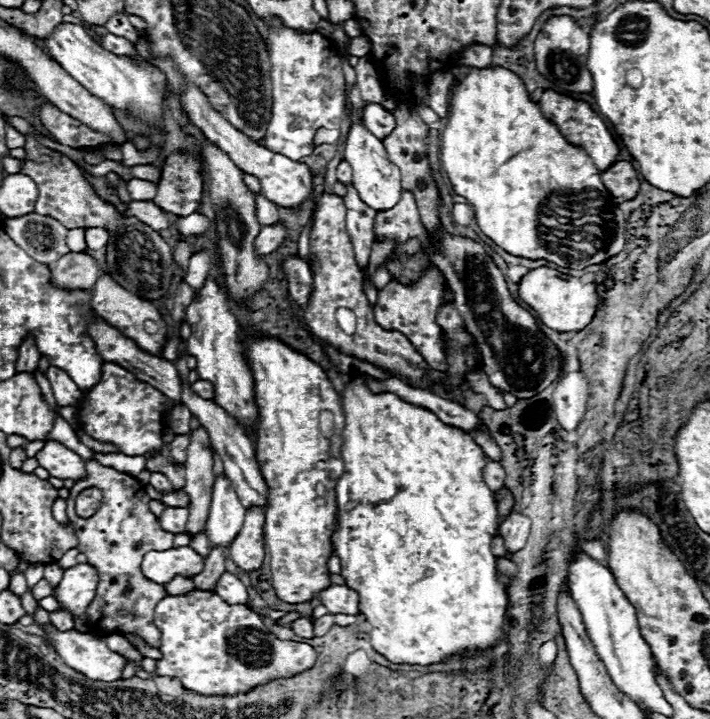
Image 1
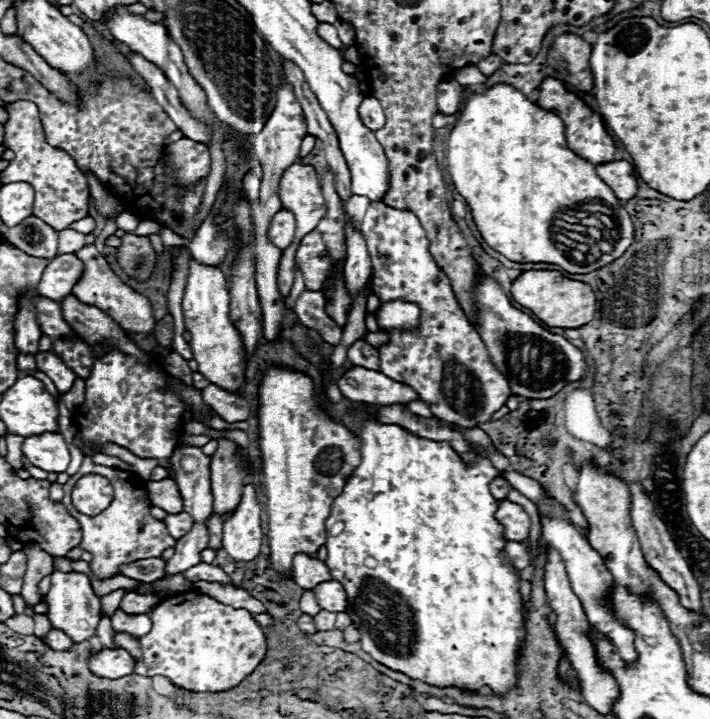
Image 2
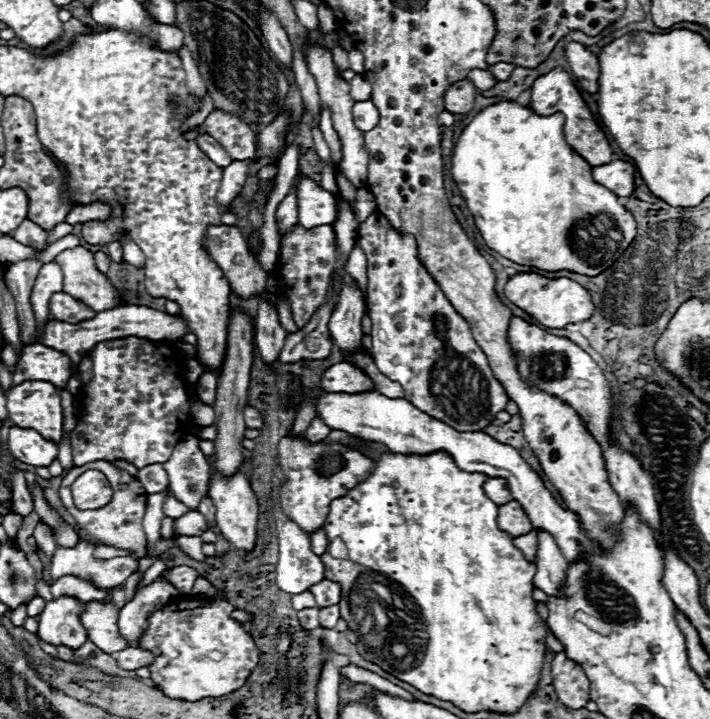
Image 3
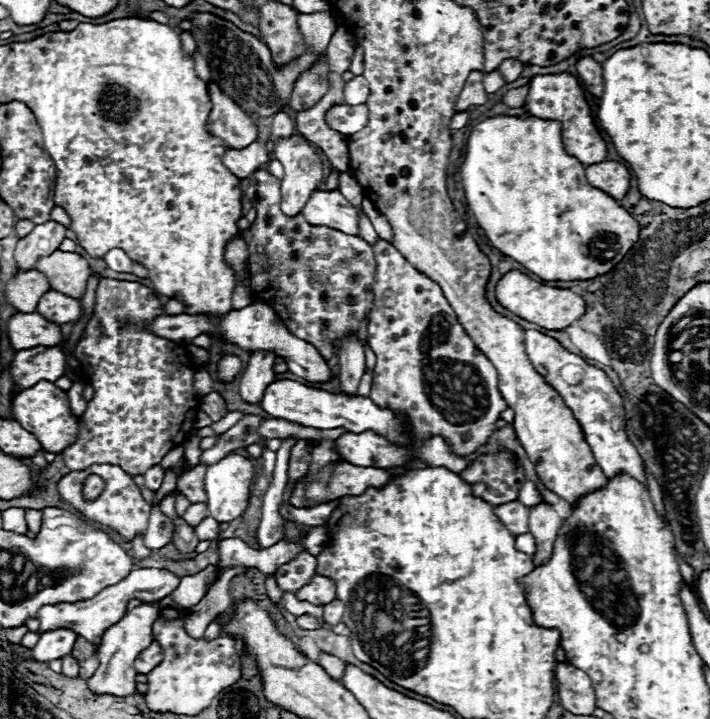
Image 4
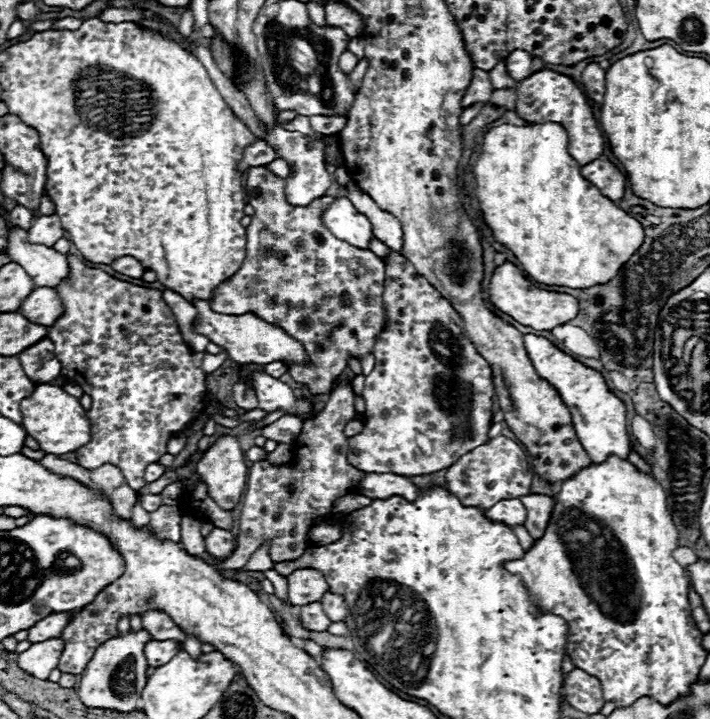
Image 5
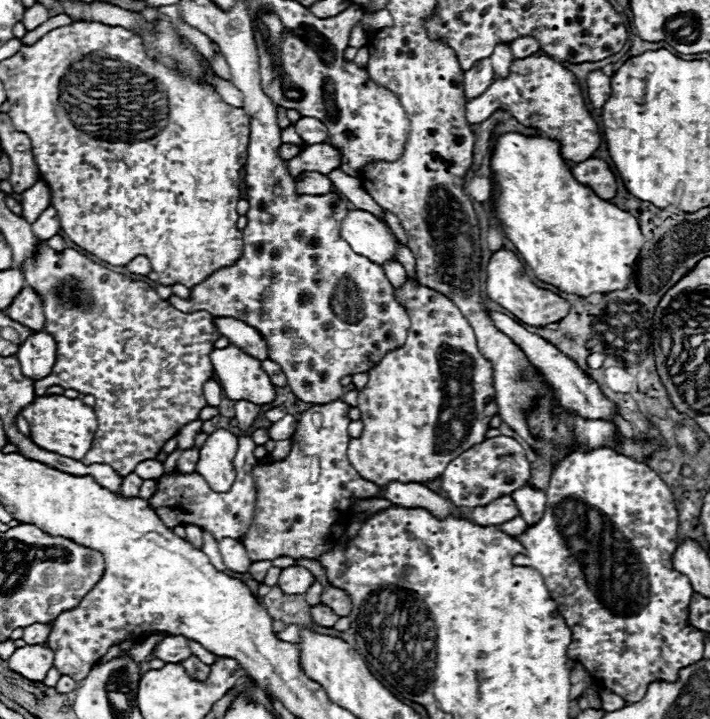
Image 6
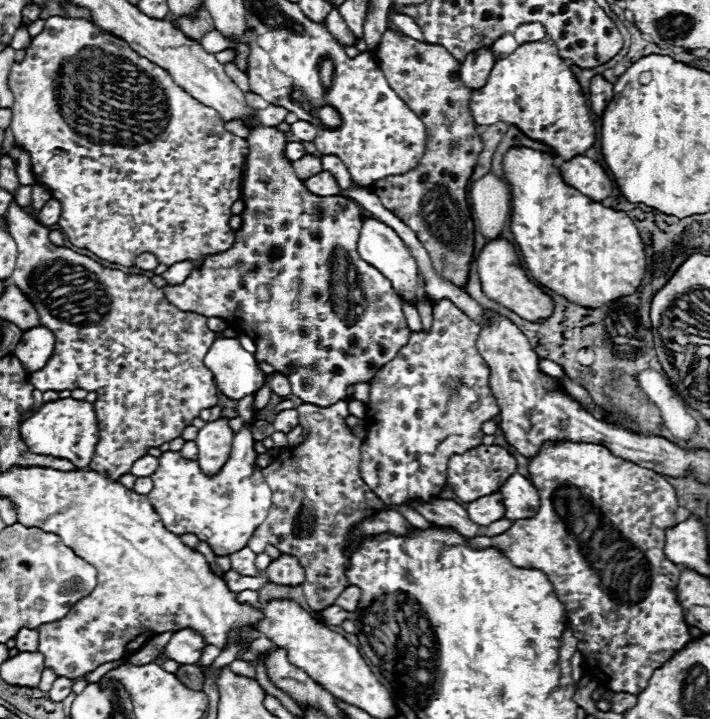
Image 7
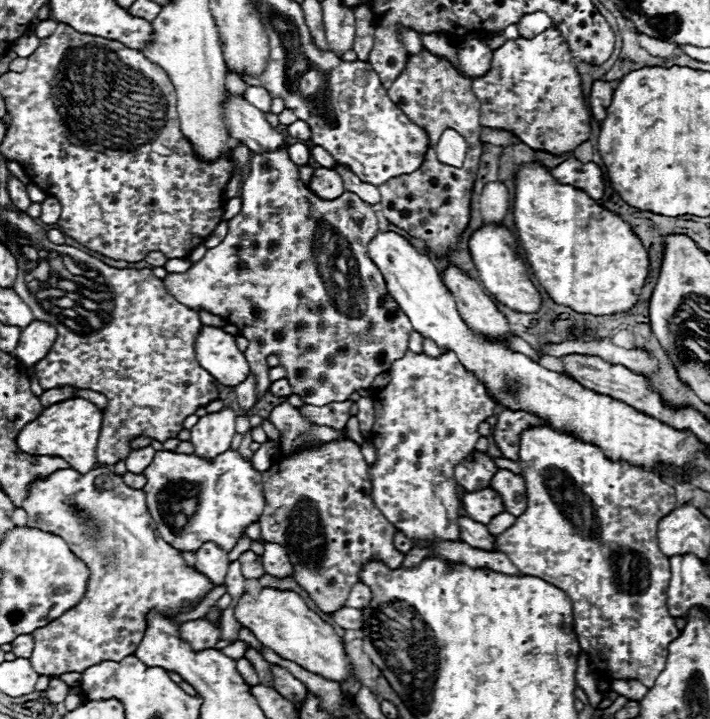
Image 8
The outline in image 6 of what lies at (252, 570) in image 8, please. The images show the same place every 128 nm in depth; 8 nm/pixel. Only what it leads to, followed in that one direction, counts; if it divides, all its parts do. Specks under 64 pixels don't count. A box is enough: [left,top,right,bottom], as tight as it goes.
[218,540,250,572]

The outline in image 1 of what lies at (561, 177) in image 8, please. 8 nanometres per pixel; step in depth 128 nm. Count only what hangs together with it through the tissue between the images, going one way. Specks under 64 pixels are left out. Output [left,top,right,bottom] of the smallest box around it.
[600,162,640,200]

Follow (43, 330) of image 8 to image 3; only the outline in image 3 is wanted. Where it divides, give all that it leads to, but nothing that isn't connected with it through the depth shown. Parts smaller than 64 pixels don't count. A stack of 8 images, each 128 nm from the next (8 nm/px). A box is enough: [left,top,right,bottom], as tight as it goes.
[12,344,70,388]

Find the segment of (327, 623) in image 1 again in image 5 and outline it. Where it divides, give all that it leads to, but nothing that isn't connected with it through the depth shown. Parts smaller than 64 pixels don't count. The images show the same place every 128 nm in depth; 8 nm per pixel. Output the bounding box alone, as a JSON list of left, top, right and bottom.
[322,592,348,622]

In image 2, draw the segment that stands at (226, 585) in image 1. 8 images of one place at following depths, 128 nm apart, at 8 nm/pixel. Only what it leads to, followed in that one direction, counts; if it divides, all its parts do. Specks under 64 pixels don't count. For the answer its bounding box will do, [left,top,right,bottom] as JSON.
[184,562,232,584]

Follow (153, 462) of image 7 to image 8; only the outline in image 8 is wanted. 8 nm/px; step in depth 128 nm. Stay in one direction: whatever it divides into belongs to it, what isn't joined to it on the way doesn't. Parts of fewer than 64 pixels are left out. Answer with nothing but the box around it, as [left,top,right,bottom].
[126,446,156,474]

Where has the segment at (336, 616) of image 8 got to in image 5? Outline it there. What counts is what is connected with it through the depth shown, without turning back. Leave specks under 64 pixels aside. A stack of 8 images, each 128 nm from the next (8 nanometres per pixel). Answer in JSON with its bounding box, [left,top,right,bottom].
[300,602,332,632]

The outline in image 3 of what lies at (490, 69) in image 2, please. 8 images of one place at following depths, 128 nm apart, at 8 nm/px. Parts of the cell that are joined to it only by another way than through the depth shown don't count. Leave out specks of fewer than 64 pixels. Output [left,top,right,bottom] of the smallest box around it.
[488,62,516,80]

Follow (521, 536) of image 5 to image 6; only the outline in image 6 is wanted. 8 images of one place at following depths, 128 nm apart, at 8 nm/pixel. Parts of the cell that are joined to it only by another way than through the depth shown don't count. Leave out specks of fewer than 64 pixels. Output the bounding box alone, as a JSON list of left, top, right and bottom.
[498,516,526,536]

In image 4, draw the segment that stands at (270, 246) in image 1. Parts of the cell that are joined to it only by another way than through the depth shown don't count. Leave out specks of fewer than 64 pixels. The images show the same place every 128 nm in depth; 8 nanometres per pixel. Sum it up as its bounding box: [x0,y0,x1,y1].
[274,136,324,216]

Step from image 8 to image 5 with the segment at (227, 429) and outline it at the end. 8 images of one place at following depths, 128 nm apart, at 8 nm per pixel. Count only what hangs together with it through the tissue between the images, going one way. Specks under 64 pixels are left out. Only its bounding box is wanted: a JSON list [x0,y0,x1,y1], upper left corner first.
[196,436,248,510]

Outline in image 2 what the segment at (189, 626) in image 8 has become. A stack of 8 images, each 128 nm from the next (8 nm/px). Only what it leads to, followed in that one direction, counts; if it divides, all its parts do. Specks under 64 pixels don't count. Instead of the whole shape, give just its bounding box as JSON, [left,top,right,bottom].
[88,648,134,678]

